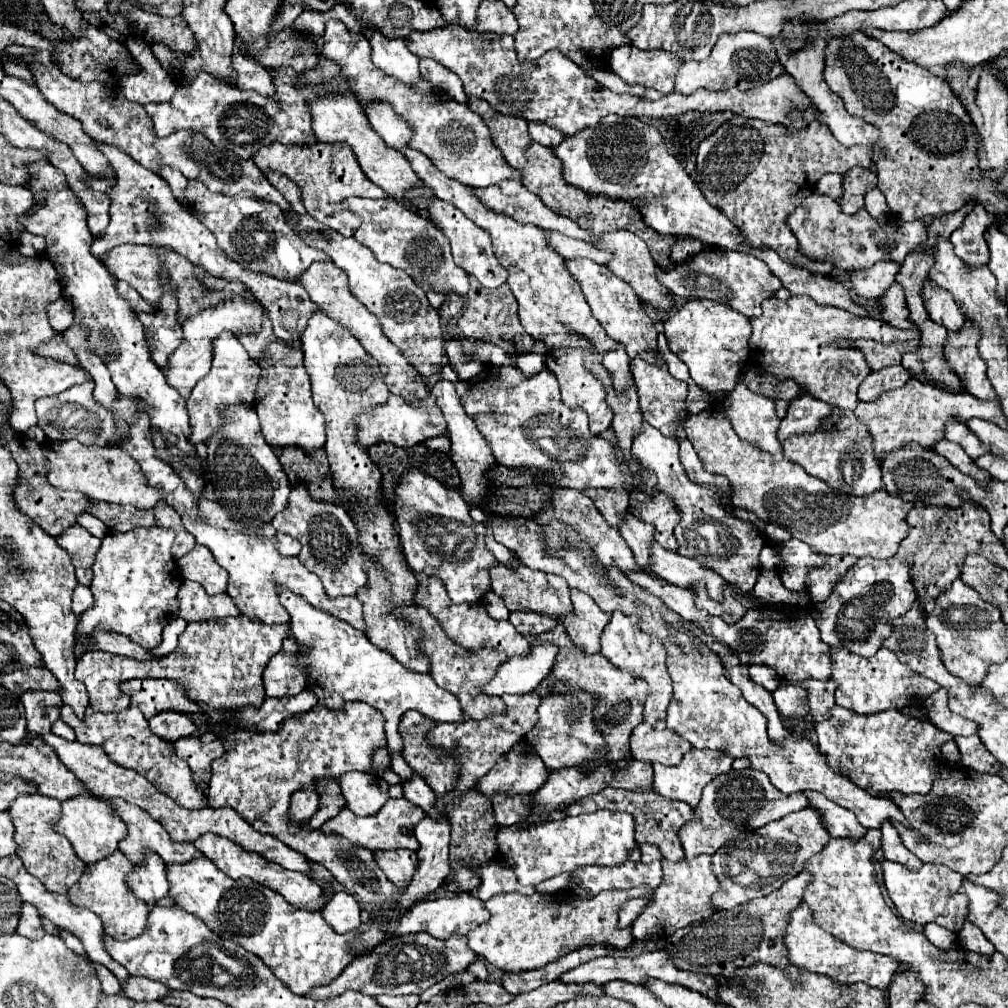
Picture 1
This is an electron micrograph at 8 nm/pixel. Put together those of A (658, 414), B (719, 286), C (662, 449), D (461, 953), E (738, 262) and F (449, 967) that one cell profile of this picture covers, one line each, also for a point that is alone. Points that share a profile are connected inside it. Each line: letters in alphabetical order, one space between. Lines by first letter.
A
B E
C
D F

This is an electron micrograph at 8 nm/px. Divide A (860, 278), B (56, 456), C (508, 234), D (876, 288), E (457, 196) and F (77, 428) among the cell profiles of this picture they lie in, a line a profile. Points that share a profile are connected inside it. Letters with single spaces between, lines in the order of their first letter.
A D
B
C E
F

